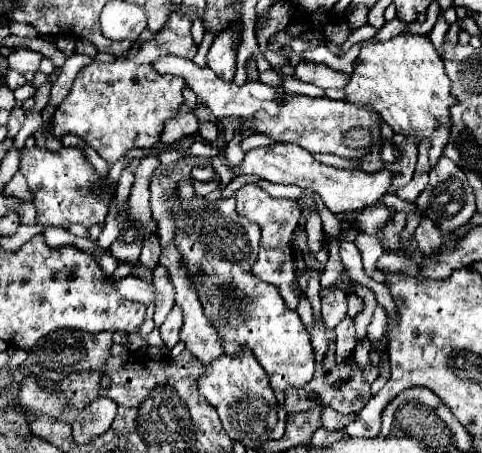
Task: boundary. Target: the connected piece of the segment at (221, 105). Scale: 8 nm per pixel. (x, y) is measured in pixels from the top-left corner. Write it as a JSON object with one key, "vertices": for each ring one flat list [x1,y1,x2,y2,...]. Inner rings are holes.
{"vertices":[[162,56,162,58,154,60,152,68,156,68,156,72,160,72,160,74,172,74,172,76,184,78,186,86,198,96,198,102,202,102,206,108,210,108,216,118,226,118,226,116,252,118,260,110,264,110,268,114,278,114,280,112,280,106,278,106,280,100,276,98,276,88,274,86,266,86,262,82,246,82,242,86,238,86,234,82,224,82,210,68,206,68,206,66,200,68,192,60,180,58,180,56]]}

